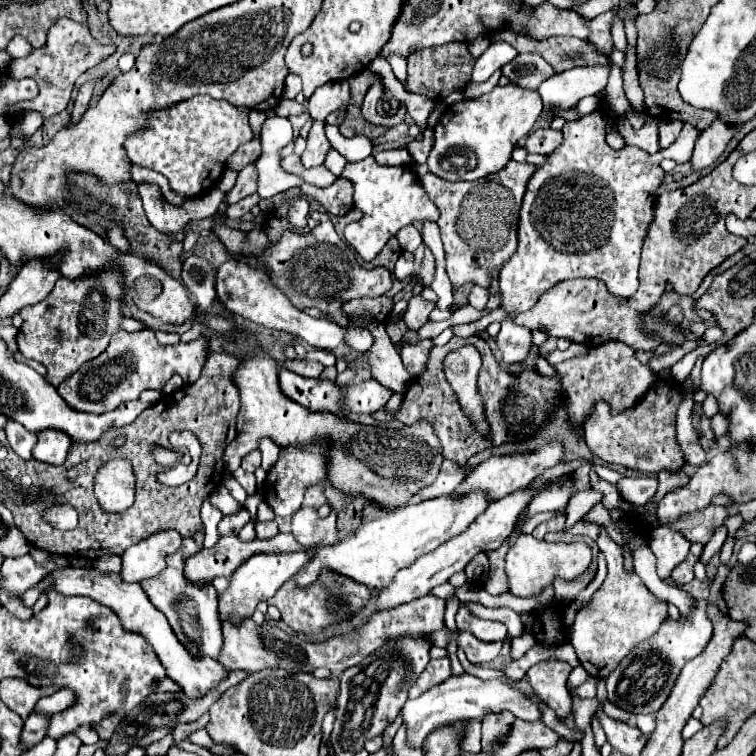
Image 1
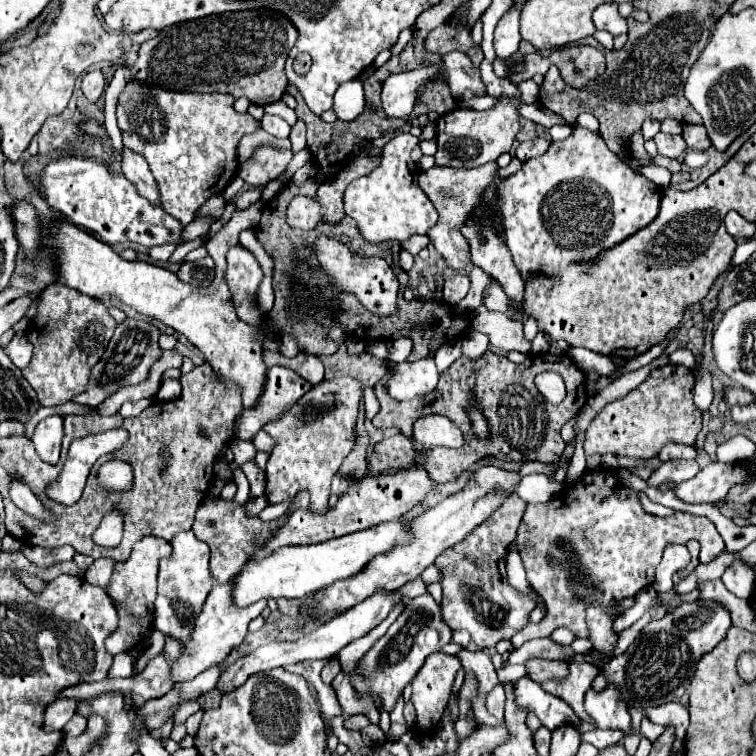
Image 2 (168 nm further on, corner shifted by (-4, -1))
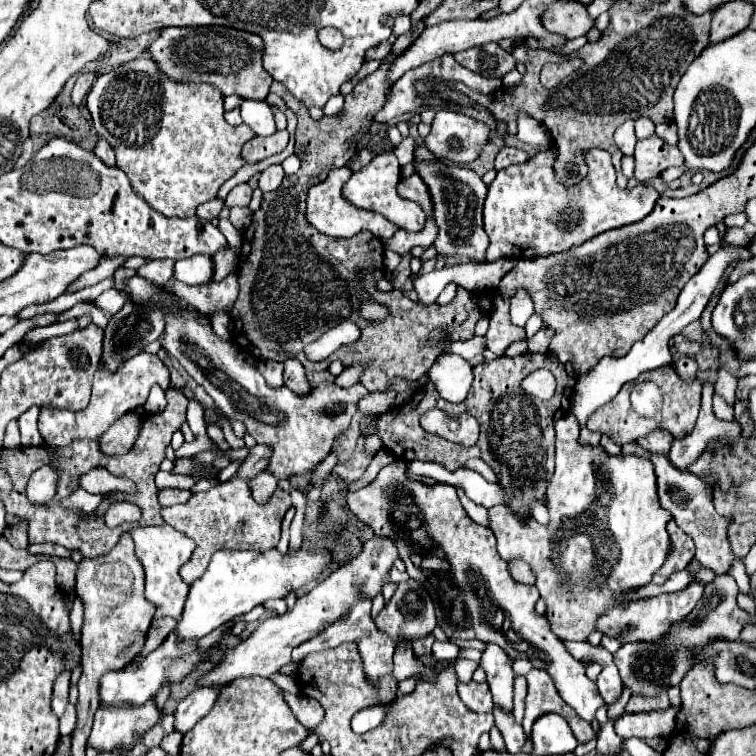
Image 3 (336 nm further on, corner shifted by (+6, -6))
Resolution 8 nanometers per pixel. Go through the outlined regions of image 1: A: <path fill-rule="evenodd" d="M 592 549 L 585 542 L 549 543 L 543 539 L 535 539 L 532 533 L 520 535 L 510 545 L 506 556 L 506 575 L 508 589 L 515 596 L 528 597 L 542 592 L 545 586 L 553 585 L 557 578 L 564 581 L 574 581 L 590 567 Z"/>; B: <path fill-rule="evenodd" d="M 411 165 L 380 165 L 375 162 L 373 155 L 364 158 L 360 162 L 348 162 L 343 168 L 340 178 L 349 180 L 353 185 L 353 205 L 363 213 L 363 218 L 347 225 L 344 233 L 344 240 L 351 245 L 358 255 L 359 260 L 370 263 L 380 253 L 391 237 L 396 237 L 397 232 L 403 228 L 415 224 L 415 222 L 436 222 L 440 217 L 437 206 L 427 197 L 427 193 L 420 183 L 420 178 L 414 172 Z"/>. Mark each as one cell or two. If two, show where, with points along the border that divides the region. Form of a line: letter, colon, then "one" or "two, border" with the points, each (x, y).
A: one
B: one

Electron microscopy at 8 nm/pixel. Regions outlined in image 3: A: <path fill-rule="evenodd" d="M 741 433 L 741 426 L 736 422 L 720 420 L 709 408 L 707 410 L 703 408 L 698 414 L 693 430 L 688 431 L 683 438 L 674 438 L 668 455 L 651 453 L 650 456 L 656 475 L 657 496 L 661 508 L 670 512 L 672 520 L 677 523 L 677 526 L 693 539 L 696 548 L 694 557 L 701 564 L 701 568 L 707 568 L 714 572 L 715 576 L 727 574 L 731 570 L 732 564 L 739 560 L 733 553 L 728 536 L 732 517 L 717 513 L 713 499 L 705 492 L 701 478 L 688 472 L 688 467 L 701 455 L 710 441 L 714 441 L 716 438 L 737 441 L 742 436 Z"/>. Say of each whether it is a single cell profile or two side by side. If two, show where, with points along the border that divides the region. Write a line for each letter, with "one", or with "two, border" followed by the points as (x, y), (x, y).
A: two, border (668, 455), (668, 459), (676, 467), (687, 471)

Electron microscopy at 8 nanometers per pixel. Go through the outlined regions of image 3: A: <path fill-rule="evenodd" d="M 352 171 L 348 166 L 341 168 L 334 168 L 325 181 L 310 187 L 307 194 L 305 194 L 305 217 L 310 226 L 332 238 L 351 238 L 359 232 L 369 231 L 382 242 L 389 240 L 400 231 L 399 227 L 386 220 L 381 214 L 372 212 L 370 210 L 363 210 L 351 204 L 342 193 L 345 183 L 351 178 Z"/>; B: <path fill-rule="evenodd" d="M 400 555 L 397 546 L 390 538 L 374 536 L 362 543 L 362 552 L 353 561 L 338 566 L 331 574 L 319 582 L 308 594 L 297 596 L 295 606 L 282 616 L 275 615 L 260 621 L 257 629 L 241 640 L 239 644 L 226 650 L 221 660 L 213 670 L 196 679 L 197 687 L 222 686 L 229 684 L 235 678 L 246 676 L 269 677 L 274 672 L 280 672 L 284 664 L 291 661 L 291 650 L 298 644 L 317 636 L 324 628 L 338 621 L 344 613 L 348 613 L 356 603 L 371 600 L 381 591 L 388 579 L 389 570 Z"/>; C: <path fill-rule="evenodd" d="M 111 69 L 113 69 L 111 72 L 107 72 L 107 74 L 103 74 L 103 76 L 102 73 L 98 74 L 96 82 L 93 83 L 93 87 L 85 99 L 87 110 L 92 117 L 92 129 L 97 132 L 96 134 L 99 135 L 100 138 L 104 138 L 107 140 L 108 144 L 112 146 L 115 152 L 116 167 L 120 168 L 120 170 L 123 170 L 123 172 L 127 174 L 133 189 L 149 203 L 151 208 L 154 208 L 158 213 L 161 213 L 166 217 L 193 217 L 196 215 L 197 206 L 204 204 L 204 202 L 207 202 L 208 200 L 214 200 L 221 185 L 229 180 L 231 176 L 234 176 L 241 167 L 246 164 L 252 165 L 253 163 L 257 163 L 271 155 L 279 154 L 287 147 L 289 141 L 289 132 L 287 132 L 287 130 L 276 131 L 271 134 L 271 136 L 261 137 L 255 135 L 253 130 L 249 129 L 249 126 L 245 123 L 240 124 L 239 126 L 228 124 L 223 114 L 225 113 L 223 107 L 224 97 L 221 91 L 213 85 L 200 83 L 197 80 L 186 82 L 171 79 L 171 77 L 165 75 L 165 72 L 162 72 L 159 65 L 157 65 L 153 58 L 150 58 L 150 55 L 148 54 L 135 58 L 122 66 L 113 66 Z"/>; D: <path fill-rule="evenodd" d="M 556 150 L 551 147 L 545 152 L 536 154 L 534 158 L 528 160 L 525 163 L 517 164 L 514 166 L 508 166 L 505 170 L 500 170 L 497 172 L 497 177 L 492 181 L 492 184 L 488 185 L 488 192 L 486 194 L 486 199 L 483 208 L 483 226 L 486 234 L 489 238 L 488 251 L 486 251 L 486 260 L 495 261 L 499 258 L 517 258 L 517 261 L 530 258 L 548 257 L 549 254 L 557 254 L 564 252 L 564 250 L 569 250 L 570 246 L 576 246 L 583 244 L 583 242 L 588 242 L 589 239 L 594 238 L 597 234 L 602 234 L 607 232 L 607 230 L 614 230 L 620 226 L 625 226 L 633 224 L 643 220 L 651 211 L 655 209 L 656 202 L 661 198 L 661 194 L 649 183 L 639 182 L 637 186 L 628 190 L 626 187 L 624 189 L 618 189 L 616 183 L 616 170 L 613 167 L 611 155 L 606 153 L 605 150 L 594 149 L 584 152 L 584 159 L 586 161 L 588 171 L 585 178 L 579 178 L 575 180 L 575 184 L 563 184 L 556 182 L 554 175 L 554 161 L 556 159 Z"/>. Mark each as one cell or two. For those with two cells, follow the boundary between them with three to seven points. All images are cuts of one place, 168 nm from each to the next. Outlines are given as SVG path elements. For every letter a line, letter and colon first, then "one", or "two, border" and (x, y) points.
A: one
B: one
C: two, border (256, 135), (251, 137), (241, 147), (241, 158), (247, 163)
D: one

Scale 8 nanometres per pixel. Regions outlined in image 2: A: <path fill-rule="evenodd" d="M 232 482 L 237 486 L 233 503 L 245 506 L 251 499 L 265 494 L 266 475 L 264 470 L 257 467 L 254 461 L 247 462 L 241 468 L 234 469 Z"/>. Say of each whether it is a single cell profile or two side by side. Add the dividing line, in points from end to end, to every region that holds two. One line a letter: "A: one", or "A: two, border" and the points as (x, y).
A: two, border (239, 469), (246, 476), (249, 484), (249, 494), (252, 498)

